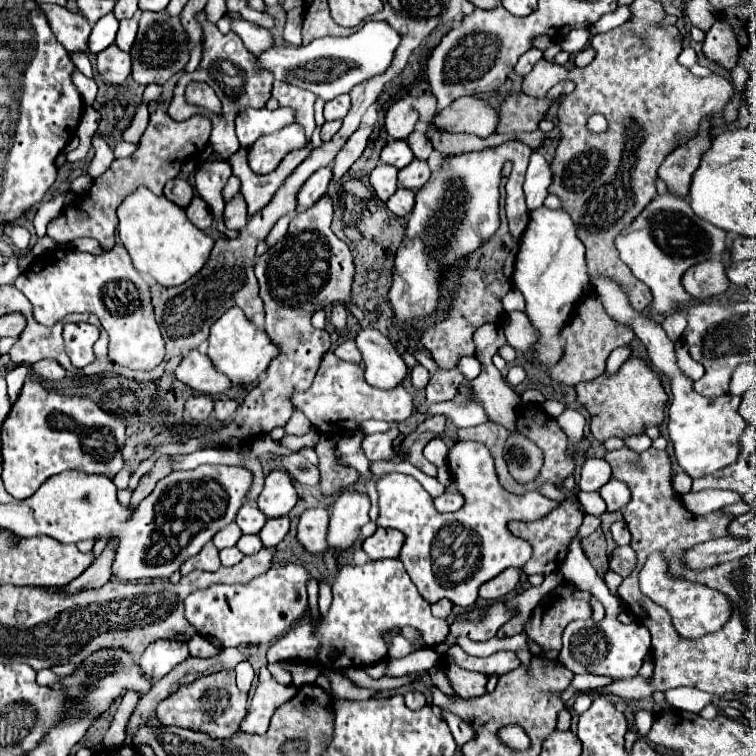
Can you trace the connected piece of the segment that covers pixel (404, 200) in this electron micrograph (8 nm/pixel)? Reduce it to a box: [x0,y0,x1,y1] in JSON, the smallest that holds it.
[387,187,415,217]

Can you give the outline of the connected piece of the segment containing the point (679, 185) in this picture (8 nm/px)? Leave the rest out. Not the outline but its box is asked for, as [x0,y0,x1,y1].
[659,123,711,197]

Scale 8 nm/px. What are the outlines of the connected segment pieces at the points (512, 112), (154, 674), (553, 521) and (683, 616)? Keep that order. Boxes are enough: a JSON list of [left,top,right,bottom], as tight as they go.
[[497,83,573,133],[139,639,189,683],[509,493,585,575],[639,553,733,639]]

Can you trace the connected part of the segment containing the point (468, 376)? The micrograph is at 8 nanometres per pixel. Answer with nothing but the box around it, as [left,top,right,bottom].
[456,356,481,381]

